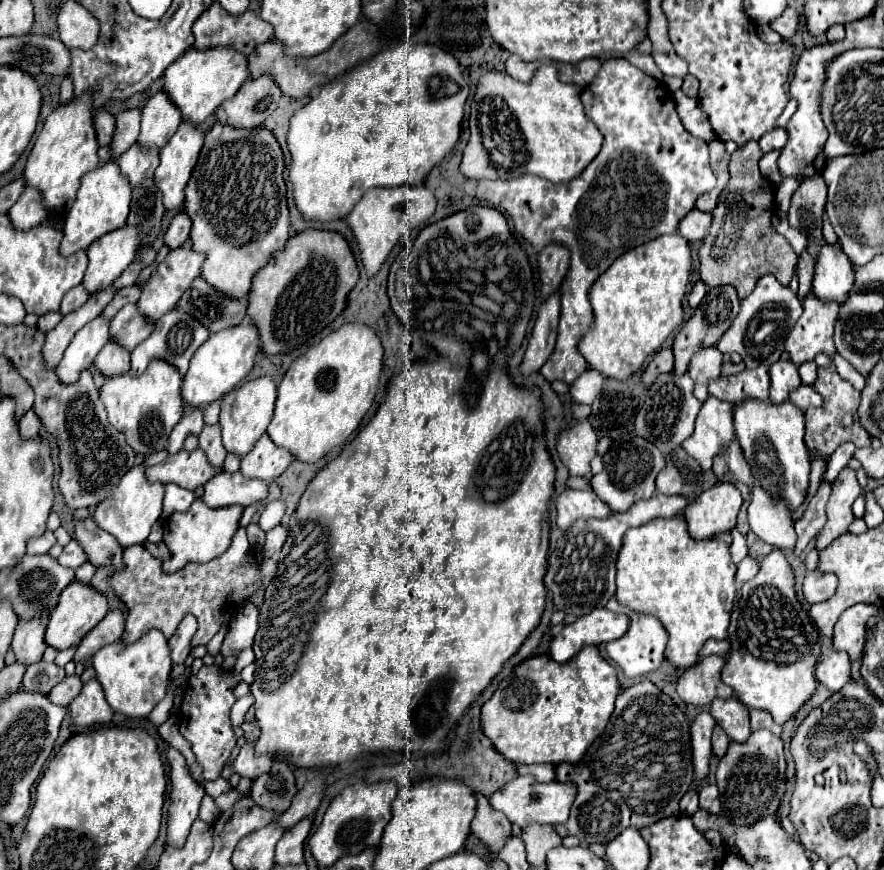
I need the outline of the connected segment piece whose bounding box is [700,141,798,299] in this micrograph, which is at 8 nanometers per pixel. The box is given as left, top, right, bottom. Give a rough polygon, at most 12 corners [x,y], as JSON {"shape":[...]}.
{"shape":[[756,141],[738,147],[700,249],[702,281],[740,299],[798,261],[770,225]]}

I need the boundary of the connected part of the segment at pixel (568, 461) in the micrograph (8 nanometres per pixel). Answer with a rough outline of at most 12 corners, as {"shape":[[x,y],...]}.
{"shape":[[588,421],[560,433],[558,455],[570,475],[592,475],[598,435]]}

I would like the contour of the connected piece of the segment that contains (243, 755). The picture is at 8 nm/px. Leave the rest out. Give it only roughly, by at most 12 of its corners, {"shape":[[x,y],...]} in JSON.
{"shape":[[256,741],[234,759],[234,771],[248,779],[268,773],[272,755],[256,755]]}

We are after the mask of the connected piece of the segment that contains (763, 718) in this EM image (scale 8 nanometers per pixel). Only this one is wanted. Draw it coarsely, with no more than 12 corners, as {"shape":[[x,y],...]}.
{"shape":[[762,709],[750,711],[752,729],[770,729],[774,735],[782,727],[772,721],[772,715]]}

